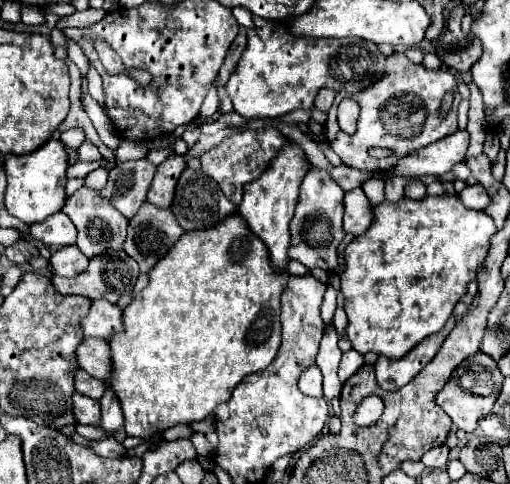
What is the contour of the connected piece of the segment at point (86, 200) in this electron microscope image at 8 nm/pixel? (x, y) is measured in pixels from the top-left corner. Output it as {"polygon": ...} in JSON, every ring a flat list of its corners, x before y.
{"polygon":[[85,186,79,188,73,196,67,198,67,204,63,206,63,212,77,226,79,234,77,234,75,244,87,258,97,256,99,252,105,252,105,250,121,250,125,234,127,234,127,218,117,208,113,208,113,204,109,200,105,200,99,190,85,188]]}

